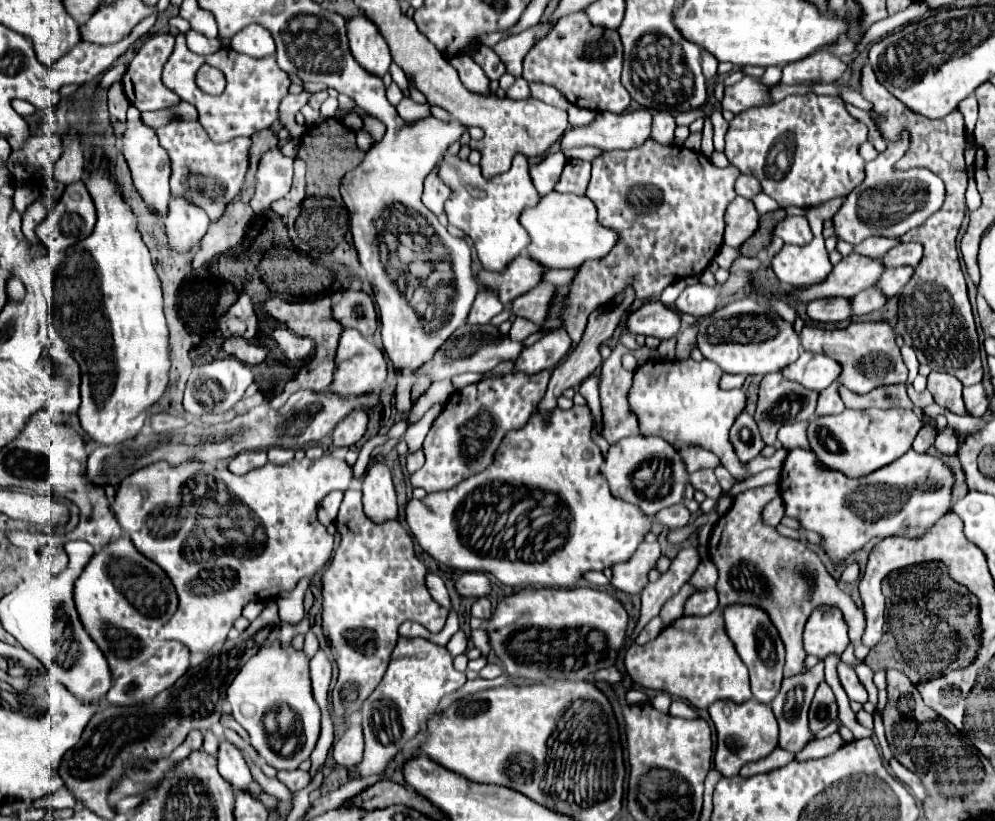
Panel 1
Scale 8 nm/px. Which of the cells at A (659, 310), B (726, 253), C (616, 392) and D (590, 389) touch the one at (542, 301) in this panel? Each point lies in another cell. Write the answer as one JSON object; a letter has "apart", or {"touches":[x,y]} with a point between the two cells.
{"A":"apart","B":"apart","C":"apart","D":"apart"}

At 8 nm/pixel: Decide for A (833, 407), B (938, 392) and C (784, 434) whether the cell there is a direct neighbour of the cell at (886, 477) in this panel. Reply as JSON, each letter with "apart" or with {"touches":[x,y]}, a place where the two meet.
{"A":"apart","B":"apart","C":{"touches":[799,447]}}

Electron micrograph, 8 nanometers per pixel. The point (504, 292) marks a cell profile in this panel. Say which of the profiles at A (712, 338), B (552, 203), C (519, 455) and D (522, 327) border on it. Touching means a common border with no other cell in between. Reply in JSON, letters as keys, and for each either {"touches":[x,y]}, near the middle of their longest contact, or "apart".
{"A":"apart","B":{"touches":[534,260]},"C":"apart","D":"apart"}

